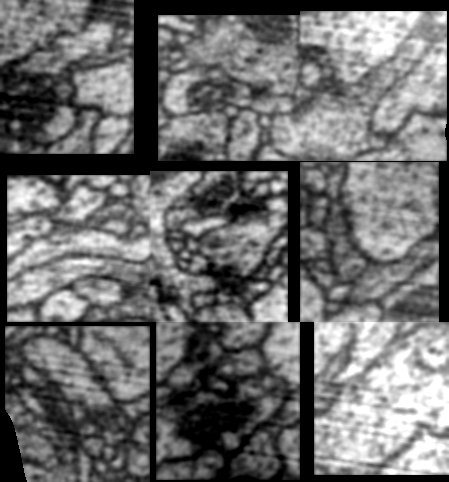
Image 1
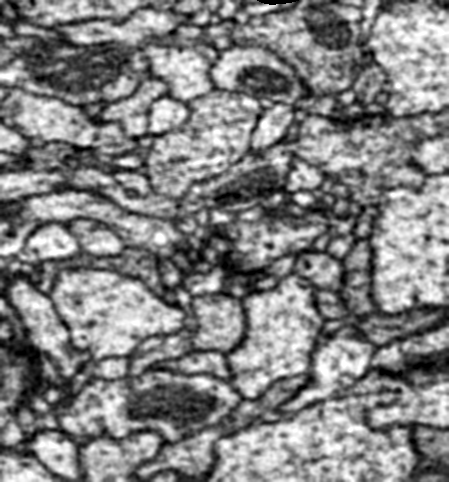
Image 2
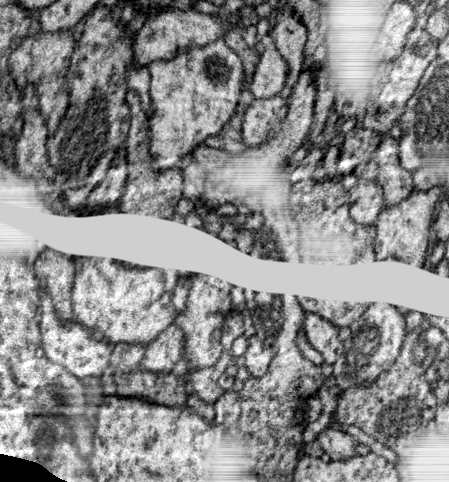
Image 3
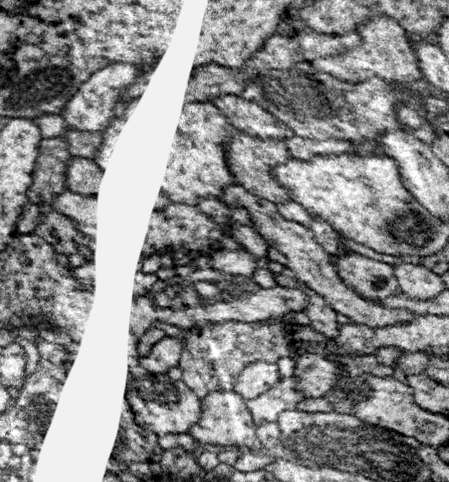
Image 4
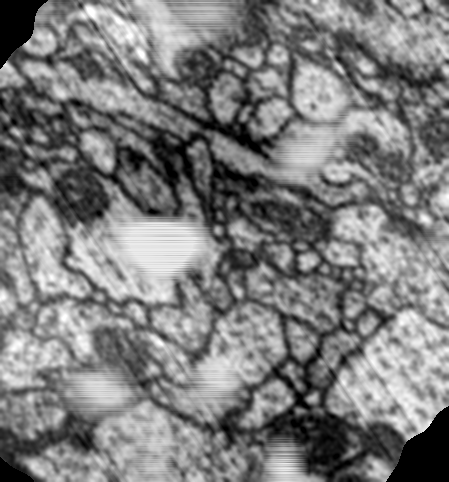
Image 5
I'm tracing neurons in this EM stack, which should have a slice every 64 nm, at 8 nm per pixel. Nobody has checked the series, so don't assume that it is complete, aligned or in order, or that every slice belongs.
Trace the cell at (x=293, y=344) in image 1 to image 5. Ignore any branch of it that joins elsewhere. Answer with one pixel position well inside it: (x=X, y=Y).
(x=246, y=346)

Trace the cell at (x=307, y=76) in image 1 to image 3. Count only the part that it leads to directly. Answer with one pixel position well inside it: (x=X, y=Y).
(x=332, y=441)

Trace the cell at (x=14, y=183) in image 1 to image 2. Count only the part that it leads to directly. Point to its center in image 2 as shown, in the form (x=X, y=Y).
(x=51, y=120)

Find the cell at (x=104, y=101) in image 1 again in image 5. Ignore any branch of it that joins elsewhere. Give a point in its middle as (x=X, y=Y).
(x=319, y=95)

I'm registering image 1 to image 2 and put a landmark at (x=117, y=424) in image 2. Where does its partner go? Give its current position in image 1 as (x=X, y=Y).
(x=183, y=445)

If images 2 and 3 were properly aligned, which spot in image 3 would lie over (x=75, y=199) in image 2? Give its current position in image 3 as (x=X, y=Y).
(x=308, y=102)

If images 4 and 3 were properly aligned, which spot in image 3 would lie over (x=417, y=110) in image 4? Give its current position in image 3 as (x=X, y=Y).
(x=102, y=41)

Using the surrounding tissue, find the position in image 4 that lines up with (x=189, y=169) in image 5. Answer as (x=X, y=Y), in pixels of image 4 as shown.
(x=323, y=300)

